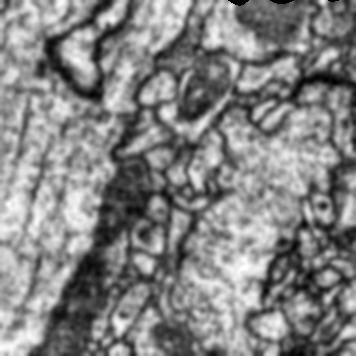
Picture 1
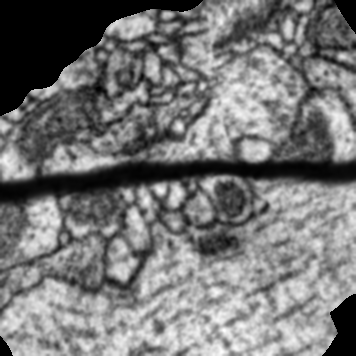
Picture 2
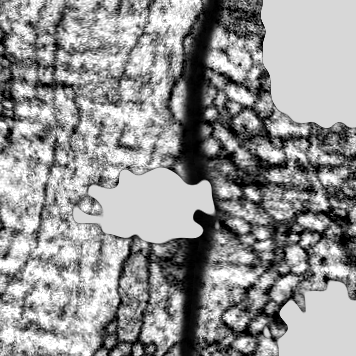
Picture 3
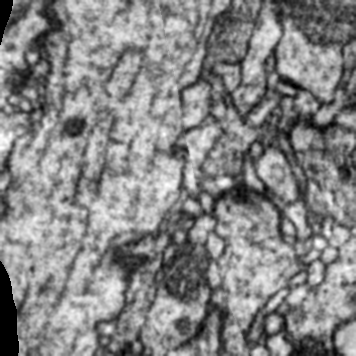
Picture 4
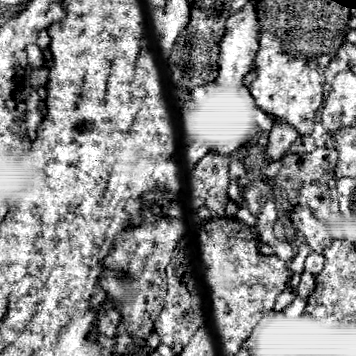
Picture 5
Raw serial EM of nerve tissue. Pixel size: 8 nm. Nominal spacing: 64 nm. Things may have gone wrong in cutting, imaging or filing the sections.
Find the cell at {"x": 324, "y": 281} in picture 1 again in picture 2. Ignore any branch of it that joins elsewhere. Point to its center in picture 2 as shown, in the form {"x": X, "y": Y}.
{"x": 171, "y": 80}

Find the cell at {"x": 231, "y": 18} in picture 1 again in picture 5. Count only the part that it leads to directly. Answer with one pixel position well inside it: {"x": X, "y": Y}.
{"x": 308, "y": 12}

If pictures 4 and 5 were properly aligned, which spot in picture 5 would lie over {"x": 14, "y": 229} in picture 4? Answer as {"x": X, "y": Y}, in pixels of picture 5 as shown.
{"x": 25, "y": 227}

